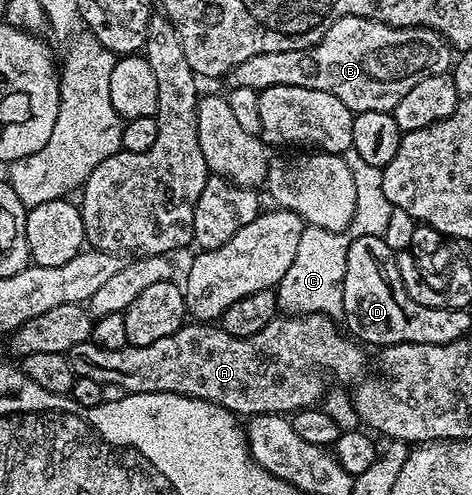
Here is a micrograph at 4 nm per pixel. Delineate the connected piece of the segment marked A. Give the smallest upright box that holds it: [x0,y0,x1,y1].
[68,314,366,416]

